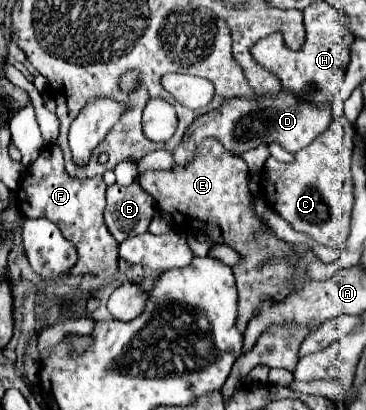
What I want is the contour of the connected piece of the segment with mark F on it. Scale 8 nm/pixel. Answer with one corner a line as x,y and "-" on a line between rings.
57,144
45,146
41,156
27,168
21,188
17,190
17,202
21,204
21,212
27,218
47,218
55,222
63,236
75,244
79,260
67,272
69,276
119,276
119,256
117,256
117,240
109,236
105,228
103,212
105,212
105,180
103,176
93,178
73,178
65,172
63,152

